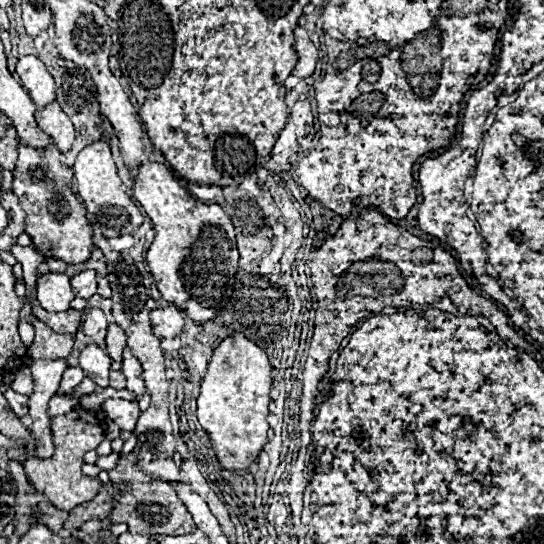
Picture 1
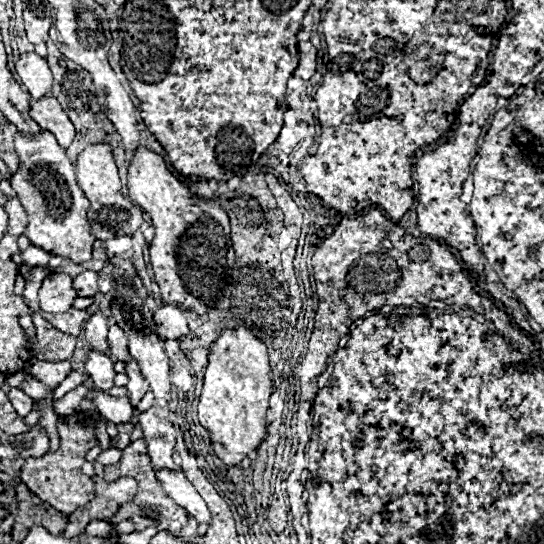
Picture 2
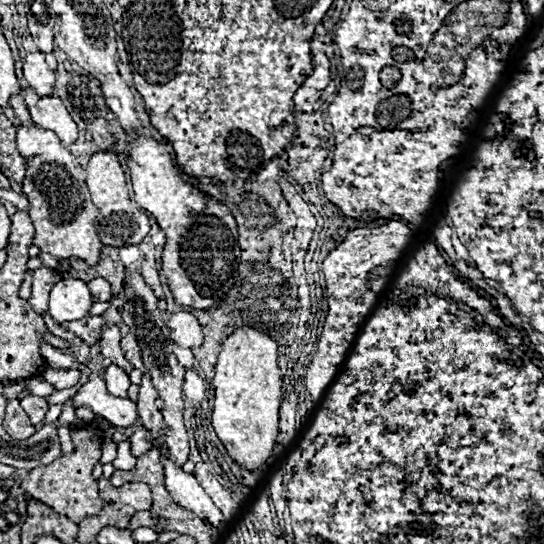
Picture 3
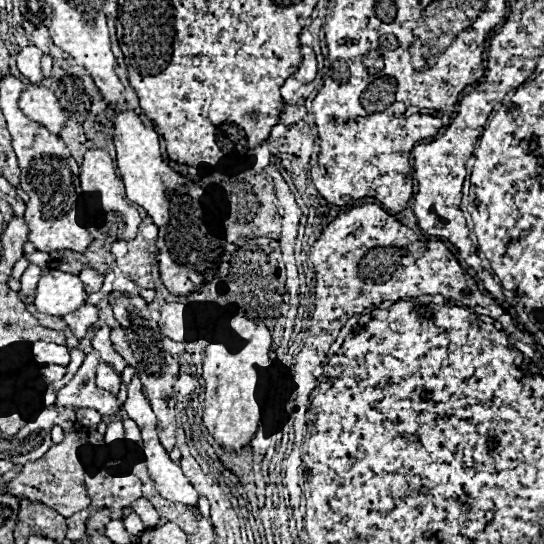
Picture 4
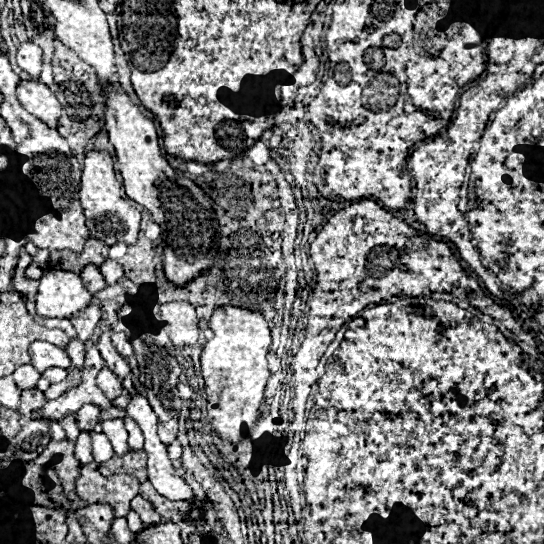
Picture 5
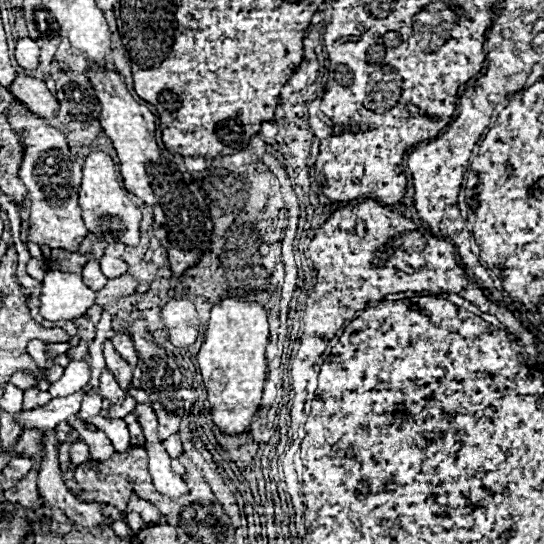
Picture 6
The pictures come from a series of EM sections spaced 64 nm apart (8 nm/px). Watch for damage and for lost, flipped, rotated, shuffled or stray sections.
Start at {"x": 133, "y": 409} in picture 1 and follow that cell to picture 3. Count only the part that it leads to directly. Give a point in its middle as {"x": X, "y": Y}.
{"x": 120, "y": 411}

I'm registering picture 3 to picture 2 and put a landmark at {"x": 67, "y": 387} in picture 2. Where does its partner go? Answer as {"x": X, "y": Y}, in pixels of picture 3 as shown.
{"x": 79, "y": 395}

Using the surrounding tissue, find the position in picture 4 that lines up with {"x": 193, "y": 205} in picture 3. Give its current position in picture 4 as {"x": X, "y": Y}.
{"x": 182, "y": 198}

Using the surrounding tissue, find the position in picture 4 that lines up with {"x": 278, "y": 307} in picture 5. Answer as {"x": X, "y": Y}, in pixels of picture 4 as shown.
{"x": 278, "y": 307}

